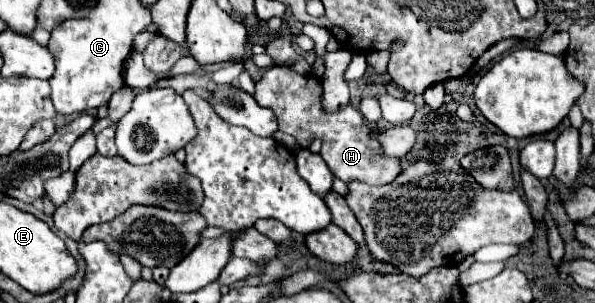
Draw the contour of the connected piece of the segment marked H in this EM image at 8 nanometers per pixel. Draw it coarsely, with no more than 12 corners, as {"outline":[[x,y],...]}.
{"outline":[[272,65],[260,107],[344,183],[400,175],[352,103],[326,113],[318,77]]}

